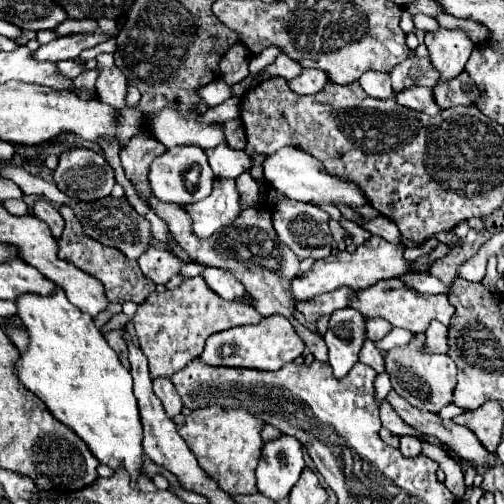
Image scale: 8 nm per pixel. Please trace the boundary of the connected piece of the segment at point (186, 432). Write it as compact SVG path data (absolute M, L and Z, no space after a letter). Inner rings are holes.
M204 408L194 410L186 416L184 426L178 430L186 440L188 448L196 456L200 468L216 480L216 484L228 494L258 494L256 488L256 464L262 448L262 430L264 422L250 416L244 408Z

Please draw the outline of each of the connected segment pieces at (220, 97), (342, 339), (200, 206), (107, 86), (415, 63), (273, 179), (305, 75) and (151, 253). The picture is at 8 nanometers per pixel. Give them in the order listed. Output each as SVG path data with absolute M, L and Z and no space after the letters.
M214 80L202 88L198 88L198 96L208 104L208 106L218 106L224 100L232 96L232 88L224 80Z
M354 308L336 310L330 314L328 332L324 334L330 350L330 366L336 378L344 378L358 362L358 352L366 336L366 318Z
M232 178L214 180L214 190L208 198L184 206L192 218L192 232L200 238L212 236L218 228L232 224L240 212L240 196Z
M98 54L96 62L98 62L98 66L96 66L96 70L98 70L98 80L96 80L98 98L112 108L124 108L128 82L126 82L126 76L114 64L114 56Z
M408 56L402 64L394 66L390 70L390 78L392 78L394 94L400 94L410 86L434 88L438 84L438 72L434 72L434 66L430 64L430 60L416 58L416 56Z
M280 148L264 162L264 178L266 182L284 192L288 198L300 200L300 202L312 202L312 204L332 204L332 206L348 206L348 208L360 208L368 204L366 194L362 188L352 180L342 180L330 172L324 170L322 162L318 162L312 154L304 154L298 148Z
M306 68L302 70L302 76L296 76L294 80L290 80L290 88L294 88L294 92L298 94L318 94L326 84L330 82L330 78L326 76L324 70L318 68Z
M150 244L140 254L138 266L154 284L166 284L174 274L180 272L182 266L186 266L186 262L180 256L176 256L174 252Z

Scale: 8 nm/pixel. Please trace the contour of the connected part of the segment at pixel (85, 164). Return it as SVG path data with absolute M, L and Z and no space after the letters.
M74 146L60 154L58 168L54 170L54 182L64 194L90 202L110 196L116 178L100 152Z

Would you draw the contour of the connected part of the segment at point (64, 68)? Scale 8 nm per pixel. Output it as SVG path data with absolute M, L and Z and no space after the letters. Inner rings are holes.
M74 60L70 62L58 62L56 64L56 68L58 68L58 72L62 74L62 76L68 76L68 78L76 78L80 72L84 72L84 68L82 66L78 66Z

